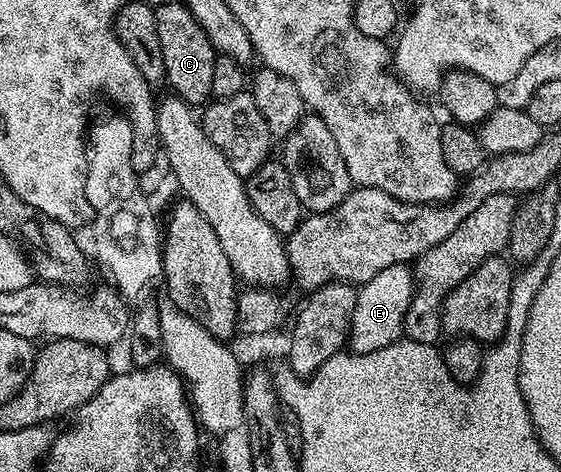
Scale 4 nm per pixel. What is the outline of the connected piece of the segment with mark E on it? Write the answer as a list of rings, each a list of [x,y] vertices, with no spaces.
[[[406,264],[383,268],[379,276],[371,276],[371,280],[364,282],[357,291],[354,318],[349,328],[347,346],[352,353],[379,352],[402,337],[414,285],[414,271]]]

